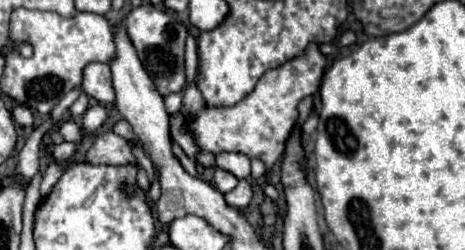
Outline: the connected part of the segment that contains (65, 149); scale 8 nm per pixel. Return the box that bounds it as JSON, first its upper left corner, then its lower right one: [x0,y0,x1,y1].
[51,141,77,163]

